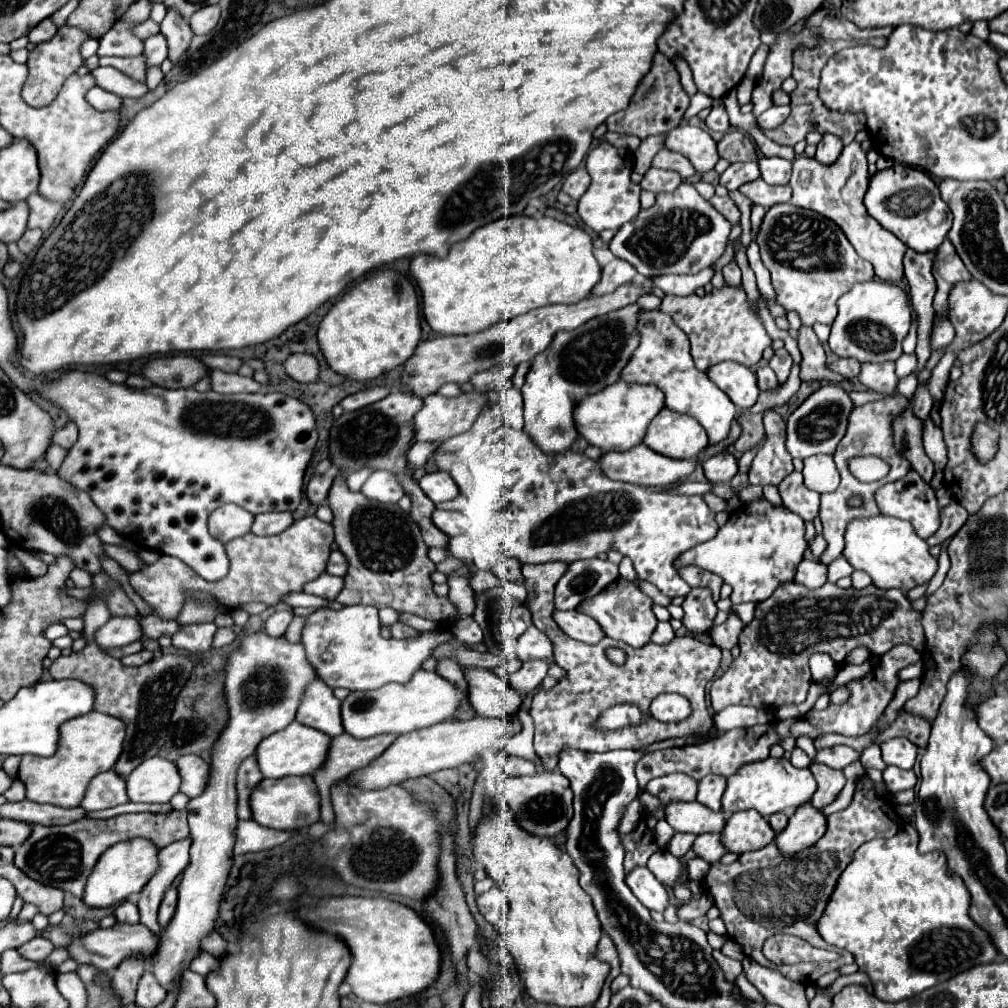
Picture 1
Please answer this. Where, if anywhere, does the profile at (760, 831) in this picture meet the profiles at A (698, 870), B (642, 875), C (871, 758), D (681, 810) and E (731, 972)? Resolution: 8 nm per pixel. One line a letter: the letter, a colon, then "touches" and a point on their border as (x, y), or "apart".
A: apart
B: apart
C: apart
D: touches (724, 825)
E: apart

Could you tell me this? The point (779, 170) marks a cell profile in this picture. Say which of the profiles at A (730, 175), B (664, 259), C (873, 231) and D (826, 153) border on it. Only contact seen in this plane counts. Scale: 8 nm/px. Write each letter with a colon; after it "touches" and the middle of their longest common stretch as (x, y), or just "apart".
A: touches (759, 169)
B: apart
C: touches (791, 173)
D: apart

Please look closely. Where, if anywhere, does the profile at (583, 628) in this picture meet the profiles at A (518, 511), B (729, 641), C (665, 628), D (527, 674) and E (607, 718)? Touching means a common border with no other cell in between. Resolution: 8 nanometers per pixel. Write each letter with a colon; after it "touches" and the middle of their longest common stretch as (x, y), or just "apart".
A: apart
B: apart
C: apart
D: apart
E: apart

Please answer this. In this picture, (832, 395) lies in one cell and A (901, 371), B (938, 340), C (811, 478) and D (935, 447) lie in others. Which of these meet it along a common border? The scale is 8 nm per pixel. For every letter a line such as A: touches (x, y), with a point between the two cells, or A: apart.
A: apart
B: apart
C: touches (816, 454)
D: apart

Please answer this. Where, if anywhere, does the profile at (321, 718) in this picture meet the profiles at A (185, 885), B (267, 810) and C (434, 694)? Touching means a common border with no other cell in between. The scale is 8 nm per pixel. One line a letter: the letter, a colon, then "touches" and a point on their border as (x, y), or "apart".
A: touches (301, 696)
B: apart
C: touches (341, 716)

